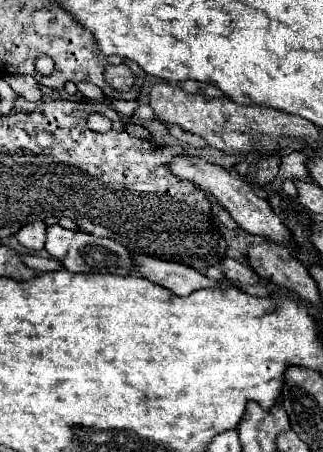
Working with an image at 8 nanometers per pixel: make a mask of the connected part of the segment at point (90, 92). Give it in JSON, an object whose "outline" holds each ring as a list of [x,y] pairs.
{"outline":[[[85,81],[77,83],[77,89],[79,89],[79,91],[81,91],[81,95],[83,95],[83,97],[87,97],[87,99],[101,99],[101,97],[103,97],[103,91],[101,91],[99,87],[89,85],[89,83],[85,83]]]}

